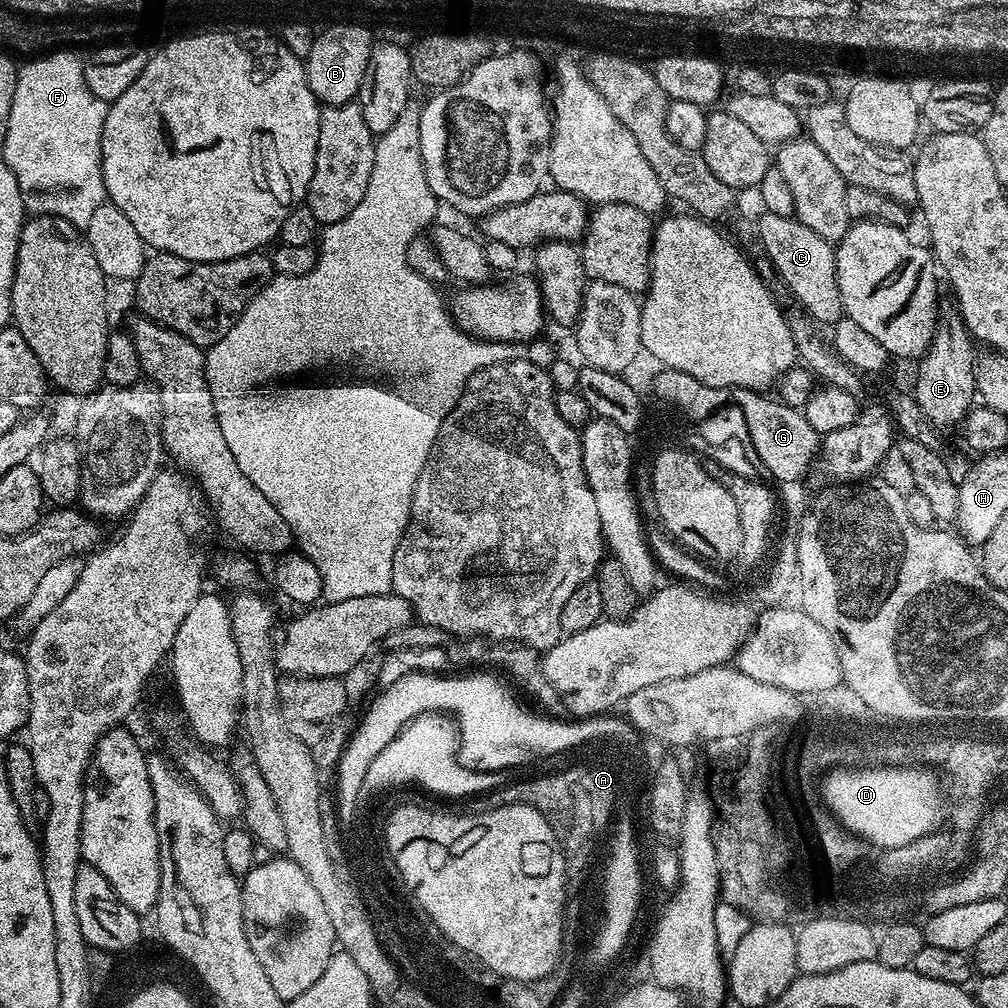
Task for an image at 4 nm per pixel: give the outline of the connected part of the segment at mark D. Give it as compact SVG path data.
M840 766L824 780L824 800L827 811L843 824L847 831L877 848L906 846L923 835L930 835L941 827L942 780L931 767L907 766Z

